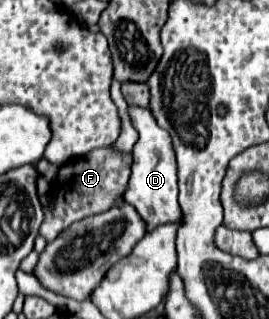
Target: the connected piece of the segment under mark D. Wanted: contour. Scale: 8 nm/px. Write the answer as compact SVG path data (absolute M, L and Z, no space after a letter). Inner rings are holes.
M131 106L129 116L139 132L139 142L133 148L133 174L129 180L129 190L125 192L125 200L147 222L147 230L153 230L159 224L177 222L181 218L181 208L177 204L177 162L169 134L157 126L149 110Z

